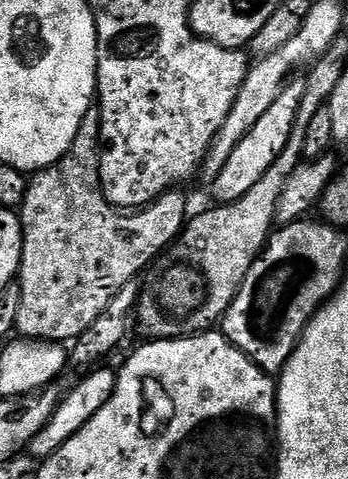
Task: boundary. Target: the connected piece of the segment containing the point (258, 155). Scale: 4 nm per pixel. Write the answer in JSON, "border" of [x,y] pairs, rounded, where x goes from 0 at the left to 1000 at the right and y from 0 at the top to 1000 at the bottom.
{"border":[[[828,169],[825,177],[813,182],[807,200],[796,200],[796,209],[784,209],[773,234],[761,234],[761,242],[750,242],[750,251],[739,251],[739,259],[727,259],[727,267],[701,284],[693,301],[681,301],[681,309],[670,309],[670,326],[658,326],[647,351],[635,351],[635,359],[601,388],[601,397],[618,403],[615,420],[621,424],[675,422],[693,409],[704,409],[704,401],[716,401],[716,392],[727,392],[727,384],[739,384],[739,376],[750,376],[750,367],[761,367],[761,359],[773,359],[773,351],[790,340],[796,326],[807,326],[807,309],[819,309],[819,292],[830,292],[830,284],[842,276],[842,251],[853,251],[853,217],[868,198],[868,169]]]}

